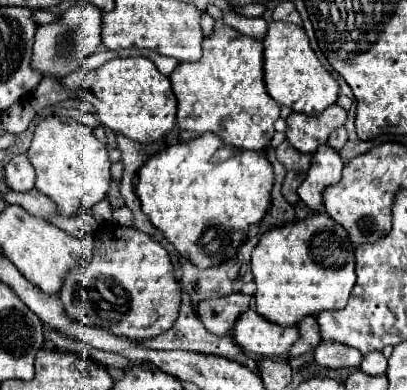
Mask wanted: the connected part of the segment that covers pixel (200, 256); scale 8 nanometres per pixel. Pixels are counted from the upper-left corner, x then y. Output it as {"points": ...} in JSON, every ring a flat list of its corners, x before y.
{"points":[[203,135,193,141,175,143,155,153,141,169,135,187,143,213,175,245,175,249,199,269,221,265,237,255,251,225,259,223,271,203,273,165,263,153,235,149,215,135]]}

